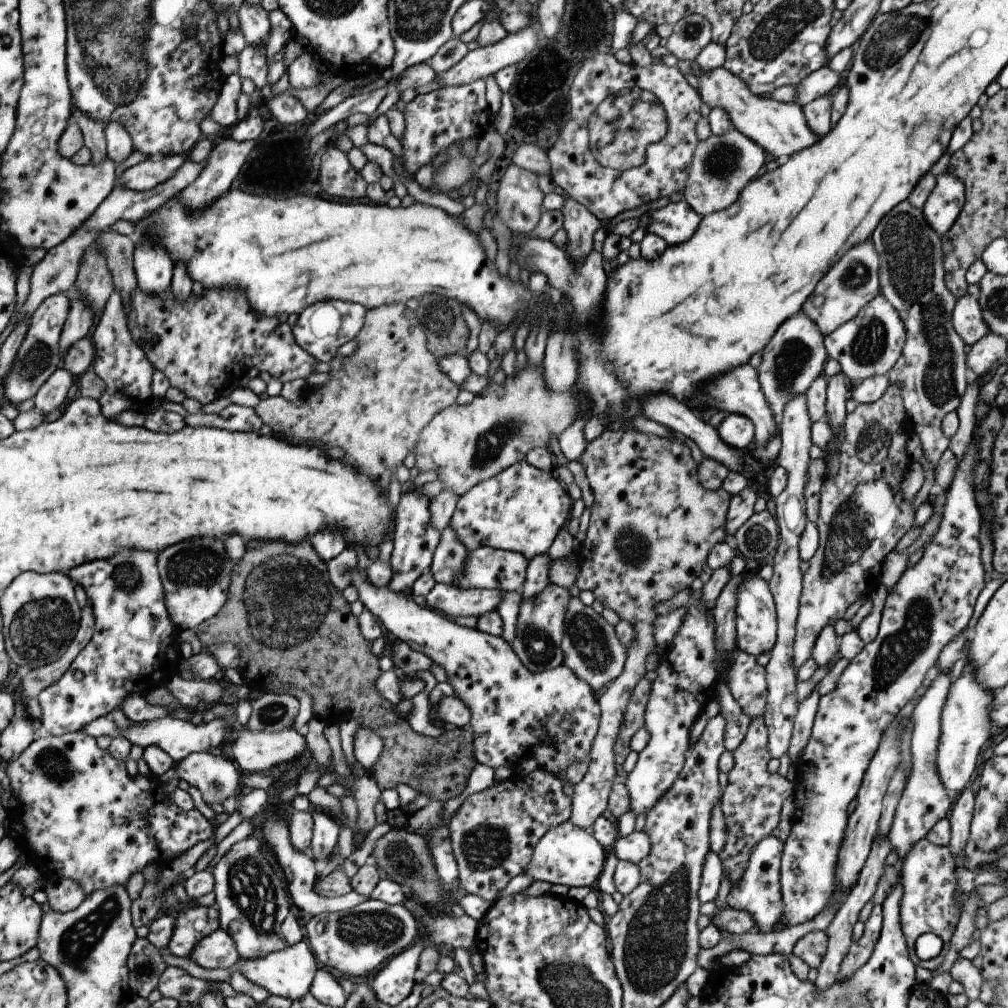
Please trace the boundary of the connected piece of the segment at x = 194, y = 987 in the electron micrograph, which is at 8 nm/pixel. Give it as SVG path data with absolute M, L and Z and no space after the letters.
M166 965L159 975L156 988L163 998L177 1000L179 1006L195 1004L206 992L215 991L223 998L233 997L237 993L229 983L207 983L193 978L182 968Z

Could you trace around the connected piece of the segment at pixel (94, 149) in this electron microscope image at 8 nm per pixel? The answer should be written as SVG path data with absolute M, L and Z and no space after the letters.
M74 106L71 122L81 127L86 147L92 152L91 166L97 166L108 156L108 140L106 139L105 124L96 121L88 114L81 112Z

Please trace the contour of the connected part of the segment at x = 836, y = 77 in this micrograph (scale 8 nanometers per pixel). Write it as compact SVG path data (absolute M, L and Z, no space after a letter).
M827 66L818 68L795 85L795 104L803 107L820 96L832 94L835 88L841 84L842 78L843 76Z

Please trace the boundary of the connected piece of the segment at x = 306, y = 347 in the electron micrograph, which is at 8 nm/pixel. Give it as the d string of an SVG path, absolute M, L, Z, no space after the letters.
M315 302L307 306L297 317L292 327L295 344L318 362L330 362L337 356L337 348L348 340L354 340L364 321L366 308L353 302Z

